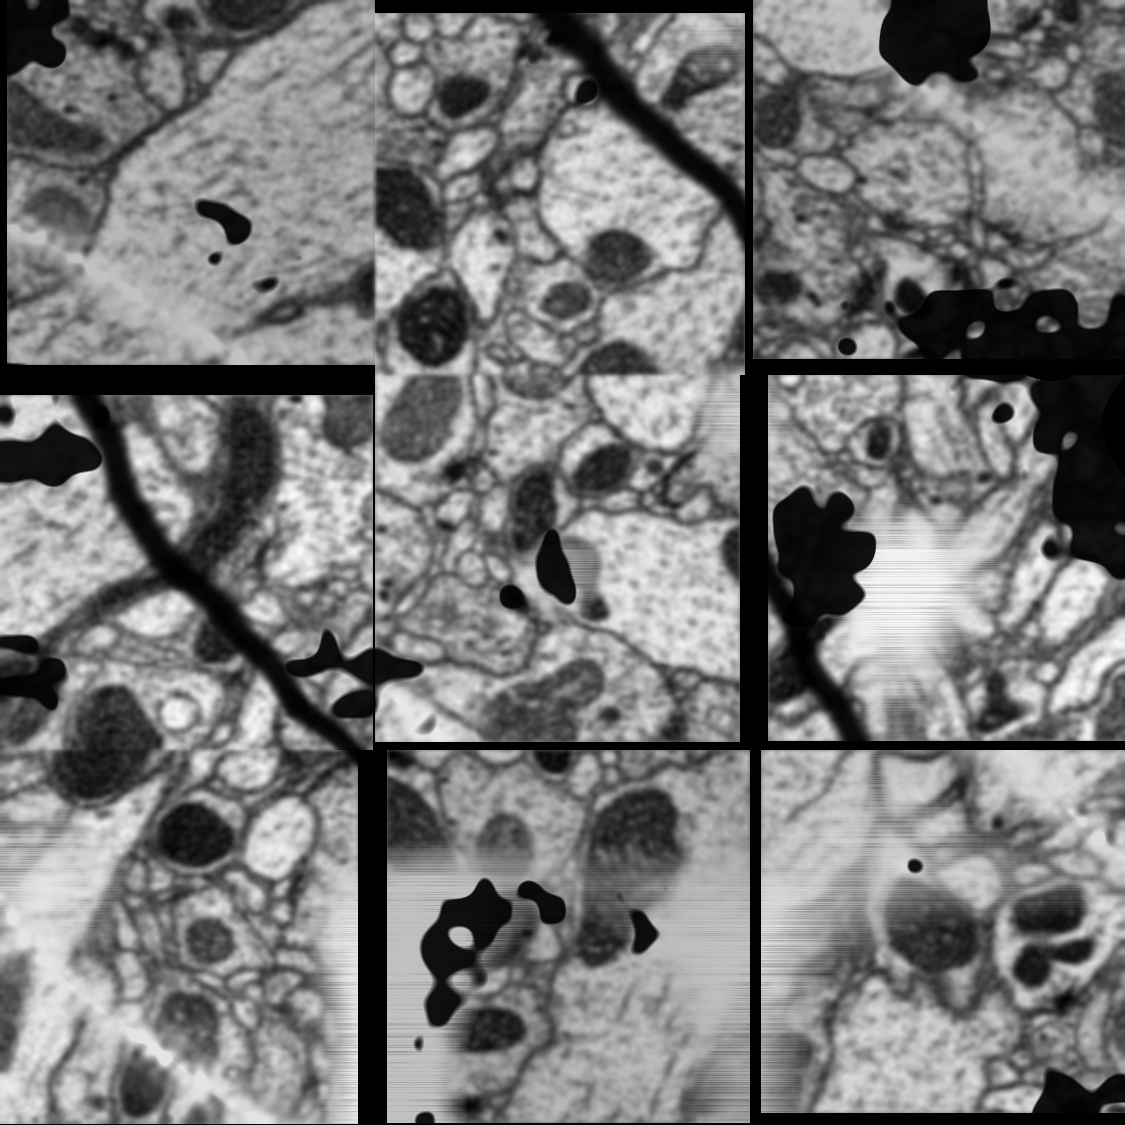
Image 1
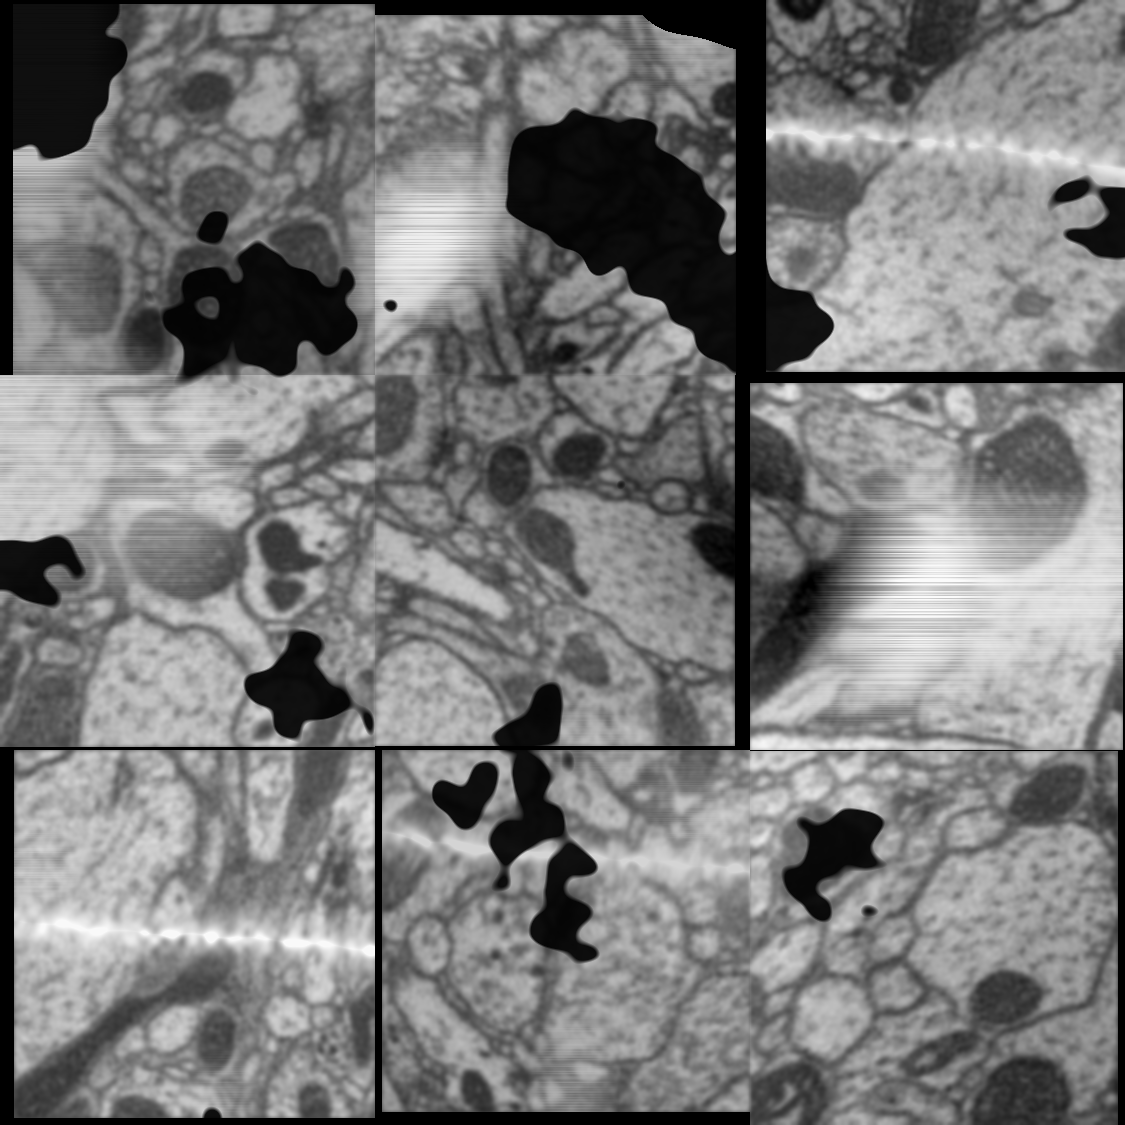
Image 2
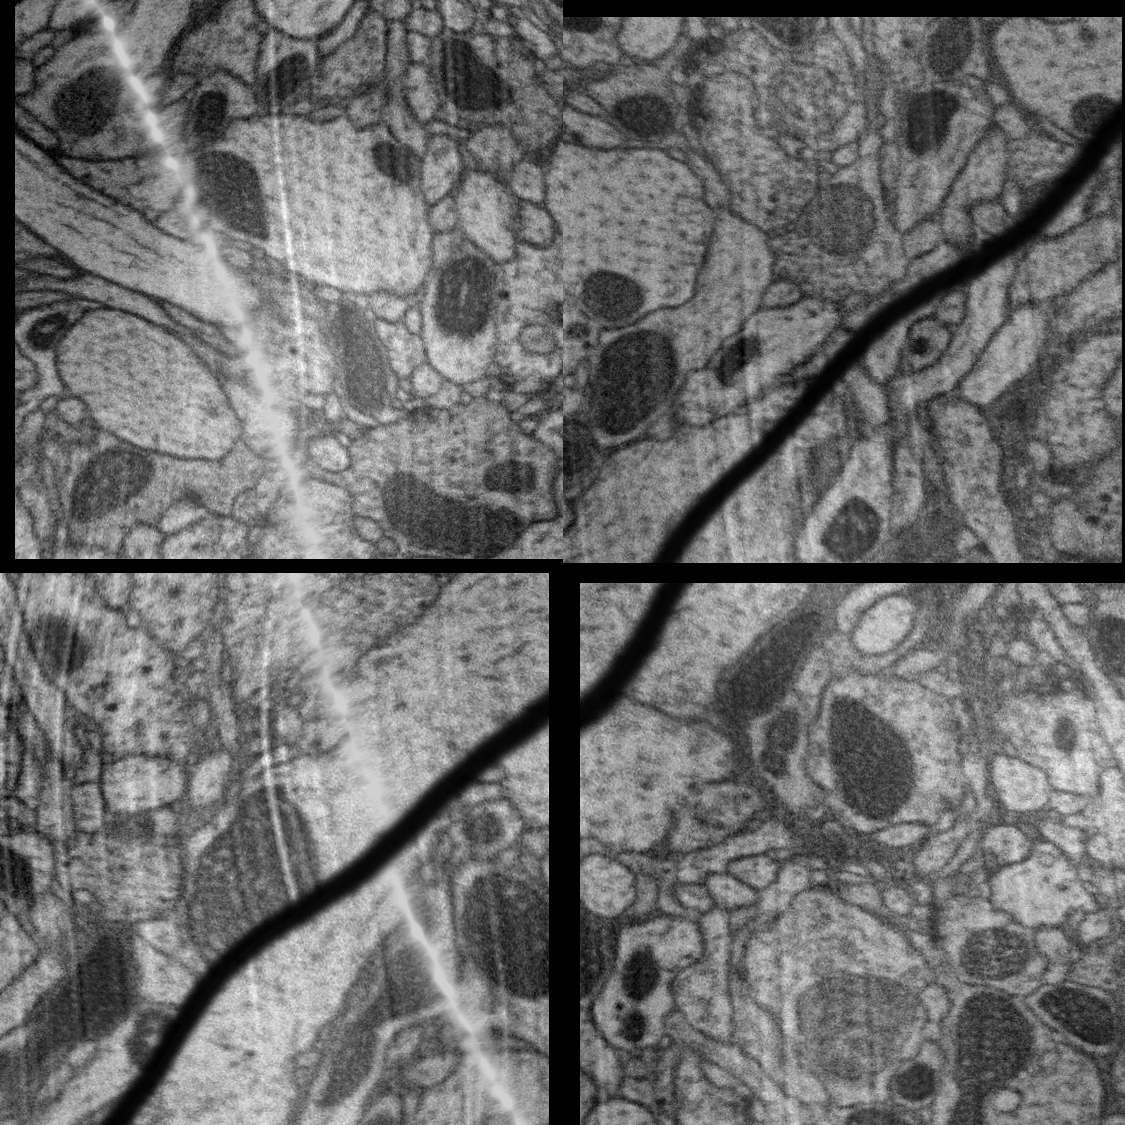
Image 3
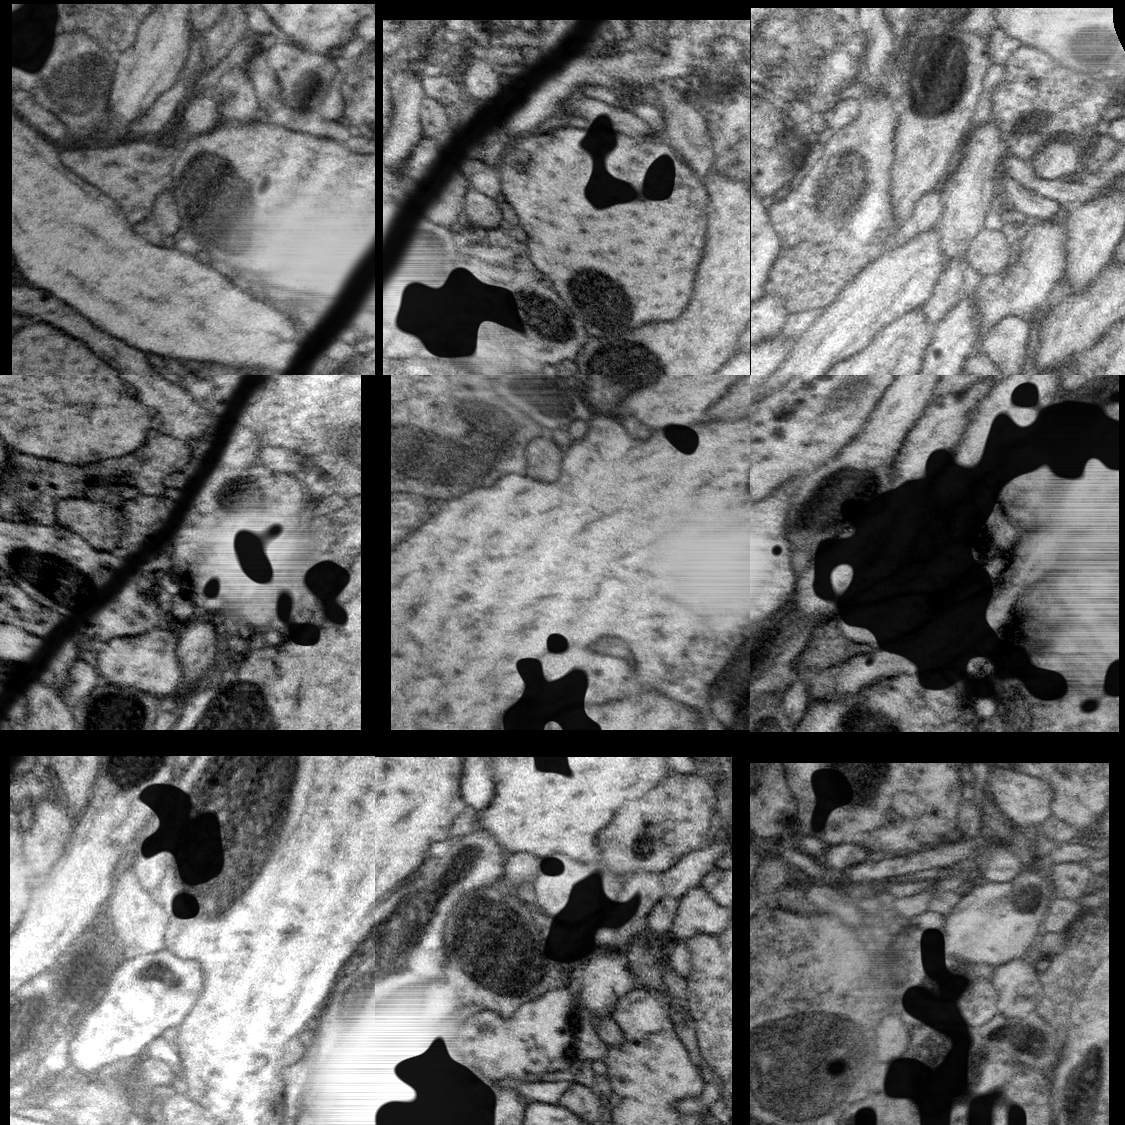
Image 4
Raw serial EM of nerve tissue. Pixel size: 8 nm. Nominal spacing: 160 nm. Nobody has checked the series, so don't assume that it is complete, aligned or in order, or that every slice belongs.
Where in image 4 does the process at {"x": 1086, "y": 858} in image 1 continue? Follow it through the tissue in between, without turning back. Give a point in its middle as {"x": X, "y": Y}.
{"x": 695, "y": 911}

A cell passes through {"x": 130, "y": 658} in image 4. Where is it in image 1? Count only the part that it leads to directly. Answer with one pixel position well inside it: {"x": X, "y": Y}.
{"x": 868, "y": 349}

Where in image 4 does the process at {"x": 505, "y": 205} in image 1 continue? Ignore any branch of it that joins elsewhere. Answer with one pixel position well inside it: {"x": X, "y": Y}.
{"x": 483, "y": 209}

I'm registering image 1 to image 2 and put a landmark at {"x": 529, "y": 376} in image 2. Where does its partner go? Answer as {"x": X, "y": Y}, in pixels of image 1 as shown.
{"x": 570, "y": 378}

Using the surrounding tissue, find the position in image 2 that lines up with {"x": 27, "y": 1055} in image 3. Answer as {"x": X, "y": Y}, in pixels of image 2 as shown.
{"x": 789, "y": 630}

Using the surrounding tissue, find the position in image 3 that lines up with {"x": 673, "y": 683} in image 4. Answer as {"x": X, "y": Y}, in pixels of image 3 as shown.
{"x": 671, "y": 712}

